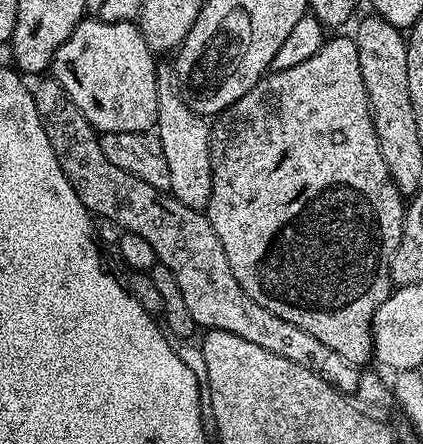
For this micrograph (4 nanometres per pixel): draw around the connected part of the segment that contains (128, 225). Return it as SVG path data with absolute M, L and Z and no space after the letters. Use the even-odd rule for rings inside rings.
M47 80L38 82L32 89L34 107L38 107L42 131L46 131L46 139L50 139L50 147L54 147L54 155L58 155L66 179L89 213L114 219L121 231L142 235L142 239L154 247L157 262L170 267L174 279L178 279L182 299L186 299L186 307L190 307L190 315L201 330L230 331L230 335L238 335L238 339L250 339L250 343L258 343L258 347L274 351L274 355L282 359L290 359L290 363L298 363L298 367L323 370L323 365L330 360L328 348L314 339L314 335L302 331L302 327L278 319L274 311L266 311L266 307L254 303L254 299L242 291L207 216L201 210L186 207L186 203L173 197L171 192L161 192L122 171L122 167L114 167L114 163L102 155L97 130L92 128L86 115L74 107L70 95L62 91L56 80Z

